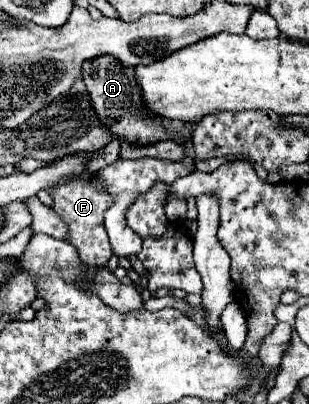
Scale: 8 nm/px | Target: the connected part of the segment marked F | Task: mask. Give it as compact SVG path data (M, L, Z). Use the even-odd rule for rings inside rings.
M84 175L84 177L68 179L66 183L52 187L50 191L52 201L54 201L52 209L68 225L68 241L78 249L82 263L90 267L102 267L112 257L108 233L104 227L104 211L112 207L112 195L108 191L98 191L96 183L98 179L94 175Z

